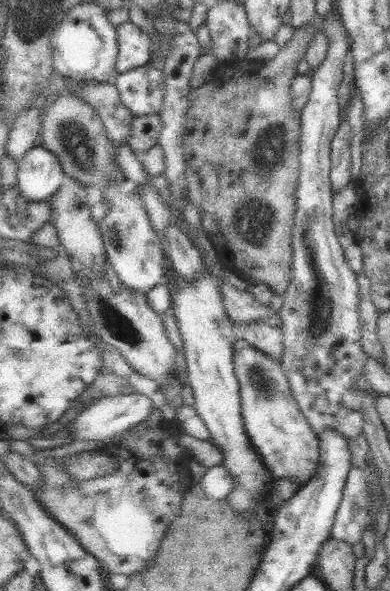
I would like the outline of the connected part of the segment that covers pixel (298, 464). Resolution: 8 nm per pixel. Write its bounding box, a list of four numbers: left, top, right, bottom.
[236,339,321,486]

